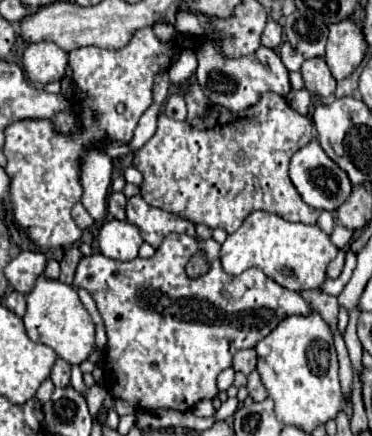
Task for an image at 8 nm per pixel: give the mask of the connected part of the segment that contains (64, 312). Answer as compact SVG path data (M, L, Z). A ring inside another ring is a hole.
M38 277L32 293L28 295L28 311L24 315L24 325L32 341L40 341L52 347L58 353L58 357L62 357L68 365L80 365L88 359L88 355L94 349L92 317L84 309L76 289L66 283Z

